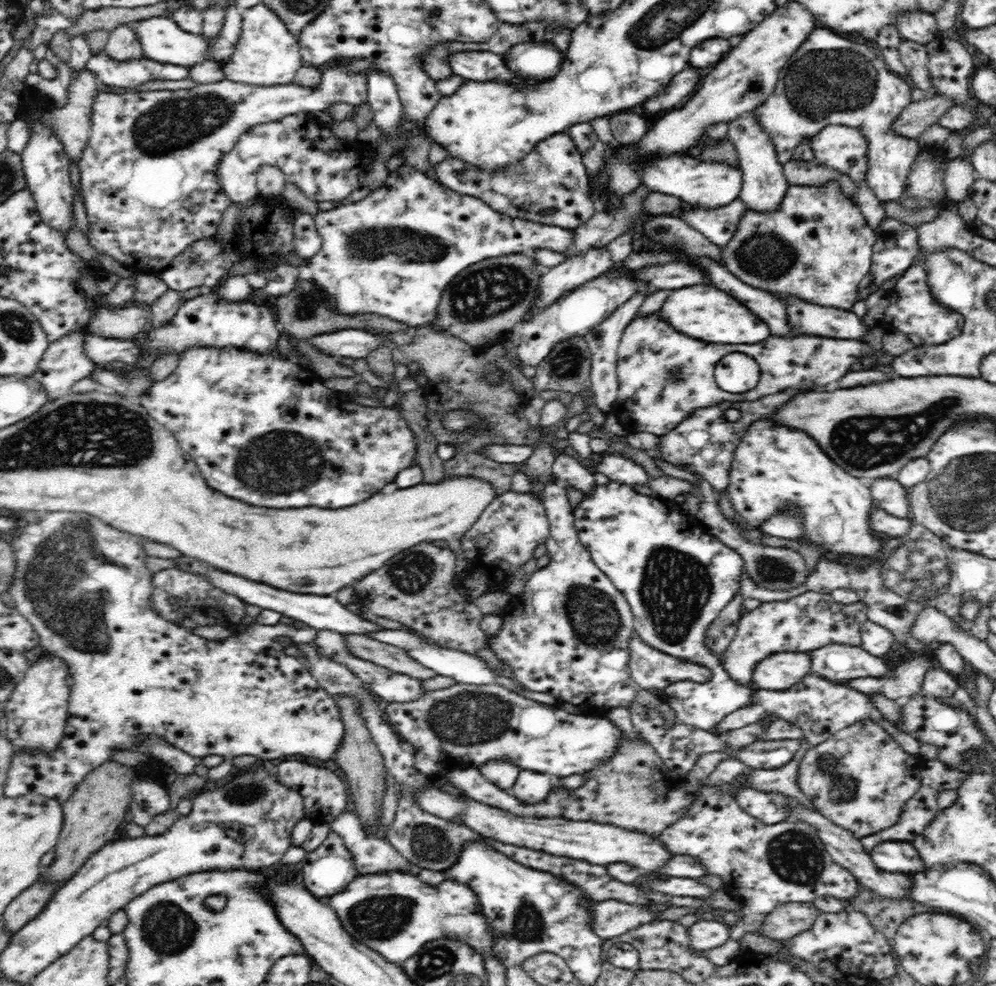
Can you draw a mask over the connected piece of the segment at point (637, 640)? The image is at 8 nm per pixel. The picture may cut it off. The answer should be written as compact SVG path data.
M636 634L629 642L629 651L632 680L648 692L662 692L672 682L708 682L712 678L706 666L657 651Z

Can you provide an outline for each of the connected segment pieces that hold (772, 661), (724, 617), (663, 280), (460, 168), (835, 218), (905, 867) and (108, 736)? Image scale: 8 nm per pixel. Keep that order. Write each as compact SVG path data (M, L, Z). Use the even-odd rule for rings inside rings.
M810 653L770 654L756 664L752 672L752 682L758 689L788 690L800 682L806 674L811 674Z
M736 593L736 596L720 611L715 621L708 626L706 630L706 647L712 653L722 653L734 636L736 636L736 628L738 620L743 615L743 602L745 597L742 593Z
M672 261L663 265L650 265L643 269L638 269L635 276L639 280L648 283L651 292L656 288L668 288L668 290L676 290L682 286L692 286L692 284L710 284L706 276L702 276L702 272L698 270L697 265L688 265L682 261Z
M567 132L553 134L512 166L488 172L459 158L448 157L432 168L433 178L461 195L479 198L492 209L510 218L524 218L537 224L575 229L585 224L598 211L590 194L581 152Z
M832 179L829 180L825 185L822 186L804 186L804 185L789 185L786 194L780 204L779 209L768 211L768 212L758 212L750 208L746 208L740 224L738 224L735 235L723 246L721 247L720 256L725 262L726 268L736 276L740 278L742 282L750 284L757 289L762 289L772 293L773 295L779 294L779 296L788 296L801 298L804 302L811 302L812 304L820 305L823 307L832 307L842 310L849 310L858 302L858 288L860 288L860 280L870 272L872 264L872 247L876 242L877 233L870 227L860 207L851 199L851 197L846 197L842 193L842 189L838 184L838 181Z
M884 841L869 850L874 864L893 873L922 873L926 870L912 842Z
M48 512L38 522L28 522L26 526L17 526L15 533L6 538L12 545L16 556L16 570L13 572L13 581L7 588L8 594L14 600L15 609L22 615L40 637L42 650L53 656L58 656L67 662L69 666L69 678L71 680L69 692L68 720L64 728L64 738L60 746L52 752L27 752L27 750L15 750L8 768L8 774L4 785L4 794L8 798L18 798L28 793L36 793L46 798L54 798L60 804L64 804L76 790L76 787L98 766L110 760L115 750L132 749L138 746L141 736L149 737L158 735L164 737L166 743L184 750L190 756L204 758L212 754L224 757L224 762L208 769L208 777L211 781L220 783L233 768L232 759L242 754L251 754L263 760L282 758L282 756L310 756L318 760L334 759L335 752L344 738L344 723L341 721L341 712L337 703L326 690L320 688L319 682L312 677L308 668L294 656L284 653L284 646L280 645L278 638L286 636L299 641L312 641L317 635L317 630L312 627L294 628L293 626L278 623L275 625L263 625L254 621L249 622L249 630L233 633L226 639L208 640L191 633L186 627L179 627L176 623L166 621L160 613L152 609L152 574L147 568L145 550L142 544L146 538L136 538L132 534L124 534L90 514L70 514L70 512Z

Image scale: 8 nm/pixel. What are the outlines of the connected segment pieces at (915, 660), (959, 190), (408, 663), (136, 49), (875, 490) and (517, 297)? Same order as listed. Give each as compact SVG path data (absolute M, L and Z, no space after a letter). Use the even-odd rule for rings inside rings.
M909 654L908 663L890 668L890 674L884 678L855 678L844 682L850 688L864 694L882 694L892 701L903 701L922 690L923 680L928 669L934 668L926 656Z
M960 157L948 161L943 175L947 200L957 203L966 199L968 197L968 190L976 176L978 175L971 162Z
M362 634L344 635L348 649L356 657L418 680L434 678L436 671L414 660L405 650Z
M136 21L118 25L109 31L108 42L104 48L108 57L116 61L127 61L128 59L137 59L143 56L142 45L136 37Z
M890 478L872 480L870 490L874 507L880 507L898 518L908 516L909 490L902 488L896 480L894 482Z
M512 253L467 266L447 284L439 302L438 316L431 324L436 329L448 331L462 341L466 341L468 345L481 349L488 340L496 338L505 331L510 331L517 322L523 320L525 314L531 309L539 293L537 288L539 278L542 276L536 269L536 265L531 255Z

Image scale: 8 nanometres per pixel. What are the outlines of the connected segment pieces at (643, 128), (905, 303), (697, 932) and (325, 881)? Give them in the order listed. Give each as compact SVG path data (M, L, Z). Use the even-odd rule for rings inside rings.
M620 111L608 116L613 140L620 145L638 143L649 130L652 118L634 113L632 111Z
M914 263L903 272L893 289L888 292L888 298L889 304L884 312L884 320L910 337L914 346L943 345L962 332L964 317L934 300L926 283L926 269L922 263Z
M720 918L697 921L688 930L691 946L697 951L712 950L726 945L730 939L731 928Z
M332 830L316 850L307 852L303 860L303 885L318 898L334 897L358 876L349 849L342 837Z

